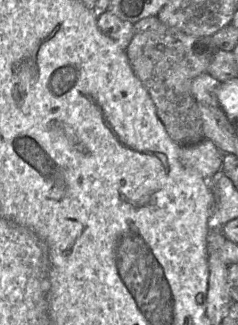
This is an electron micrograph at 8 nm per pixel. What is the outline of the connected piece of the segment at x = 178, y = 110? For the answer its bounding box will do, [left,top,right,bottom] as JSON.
[126,16,216,145]

